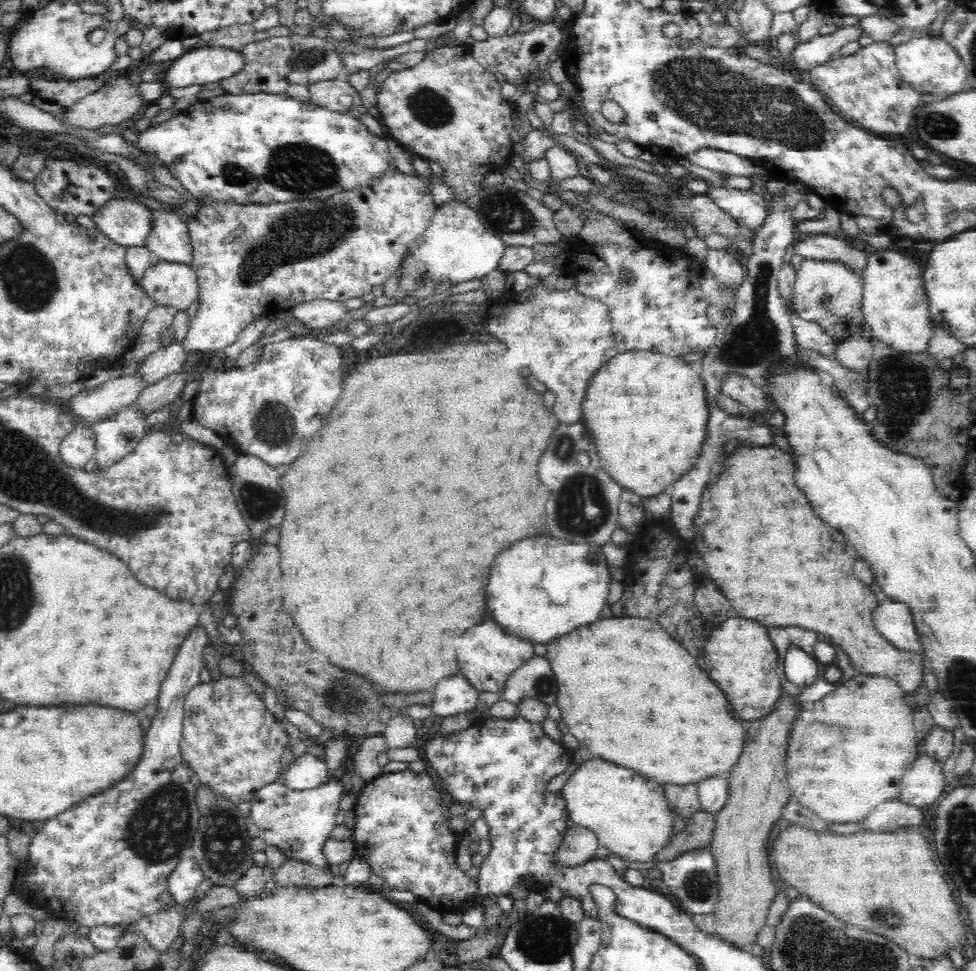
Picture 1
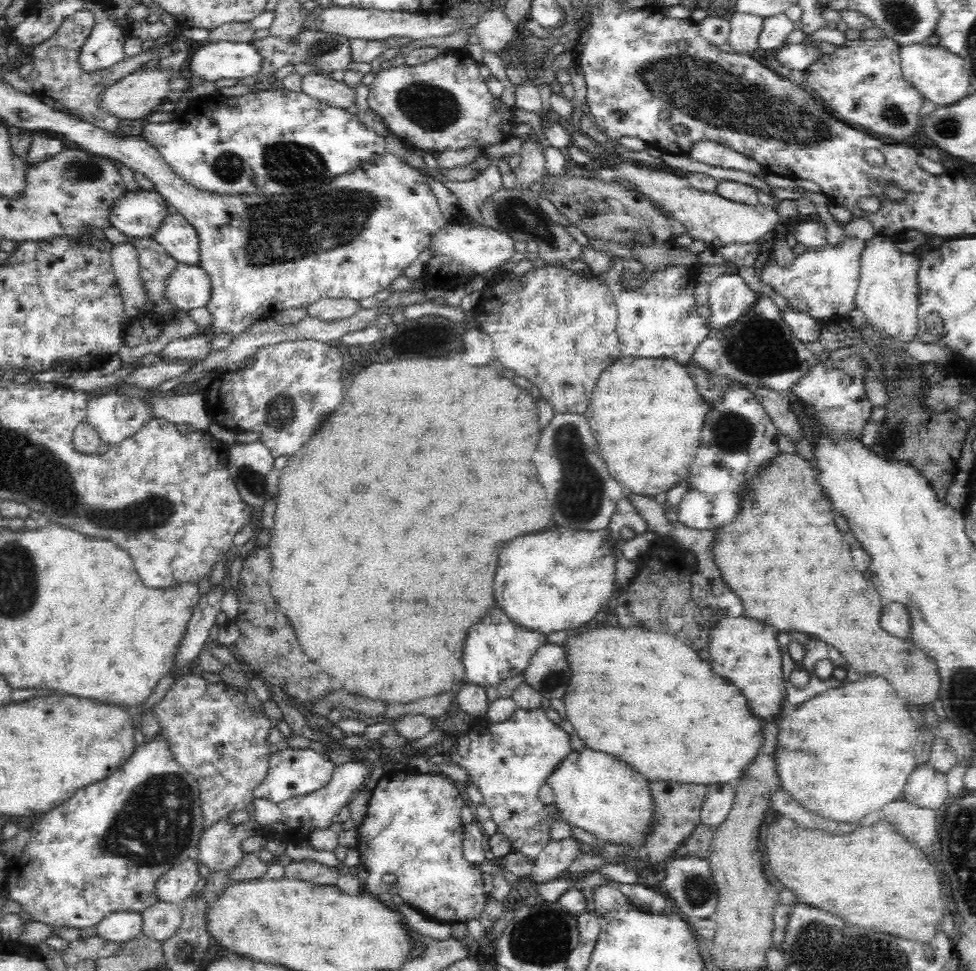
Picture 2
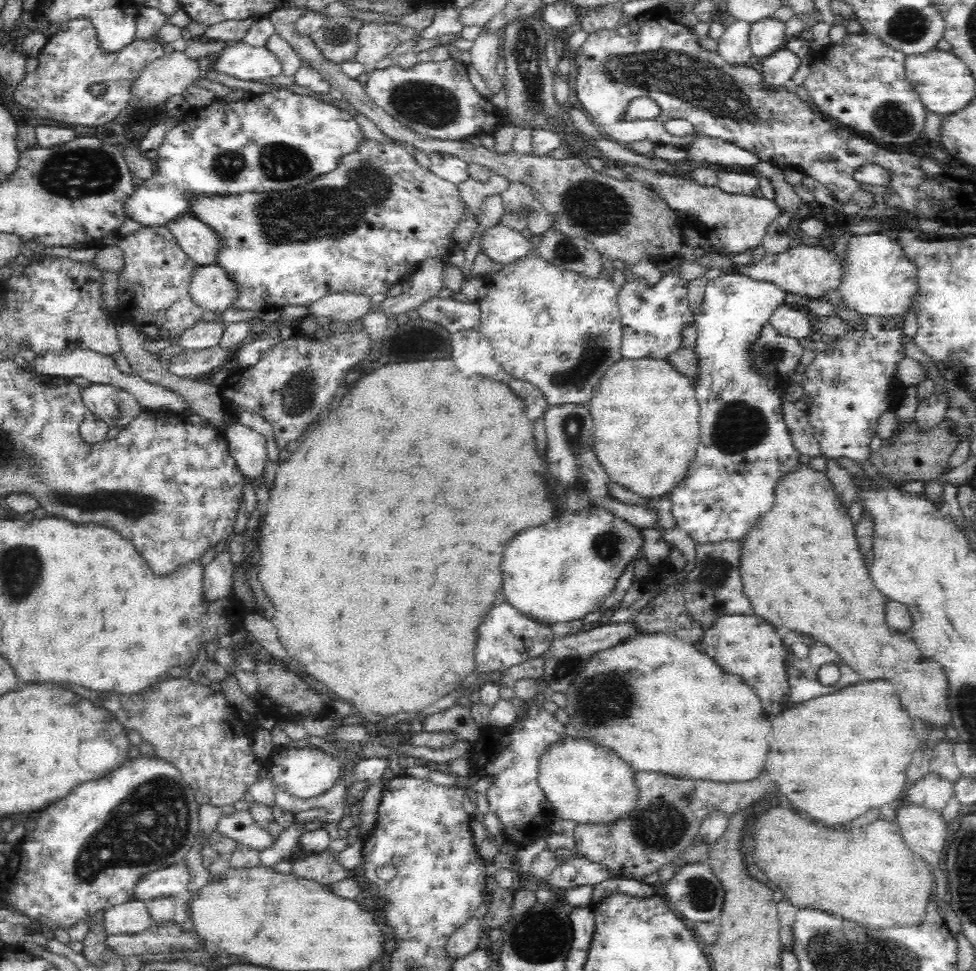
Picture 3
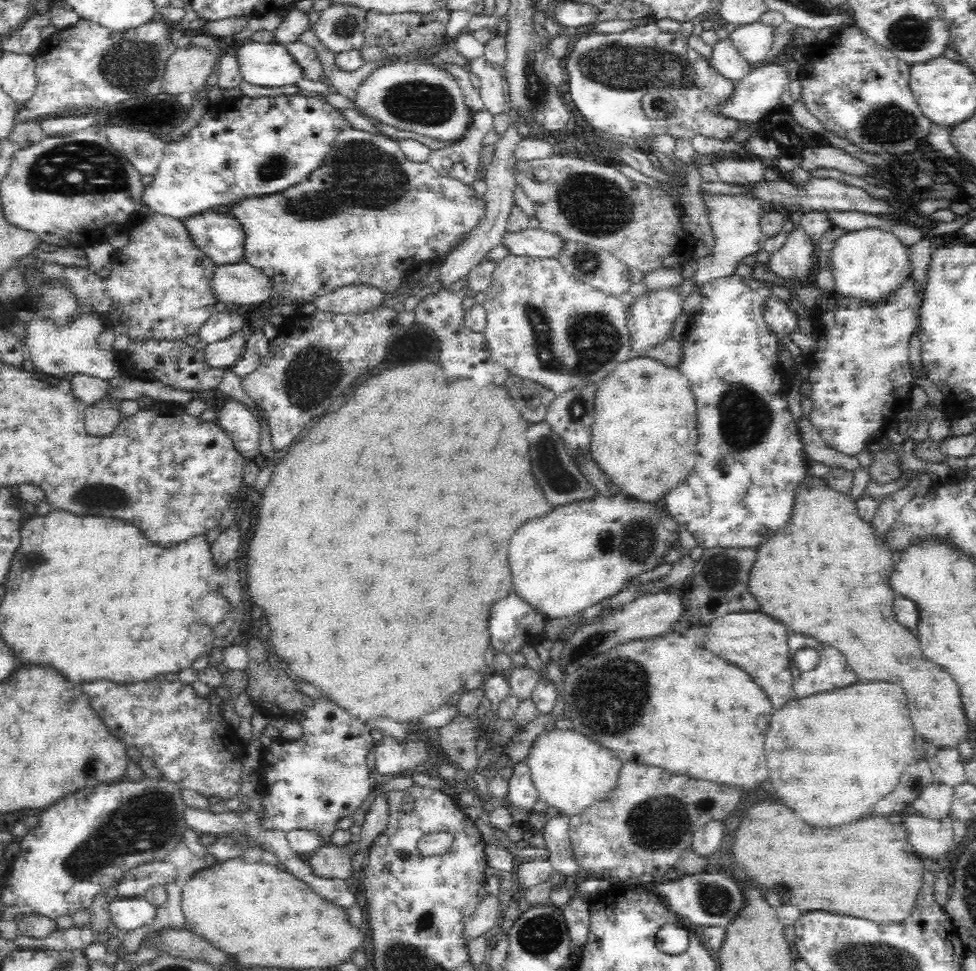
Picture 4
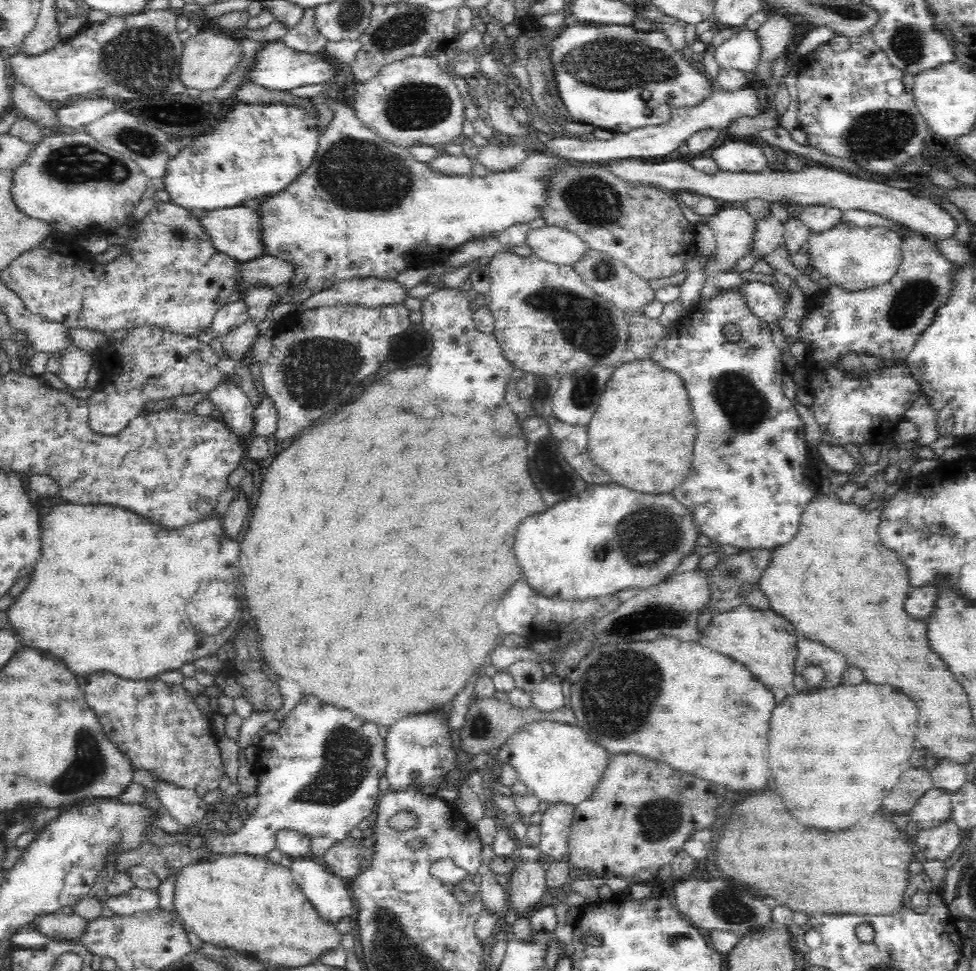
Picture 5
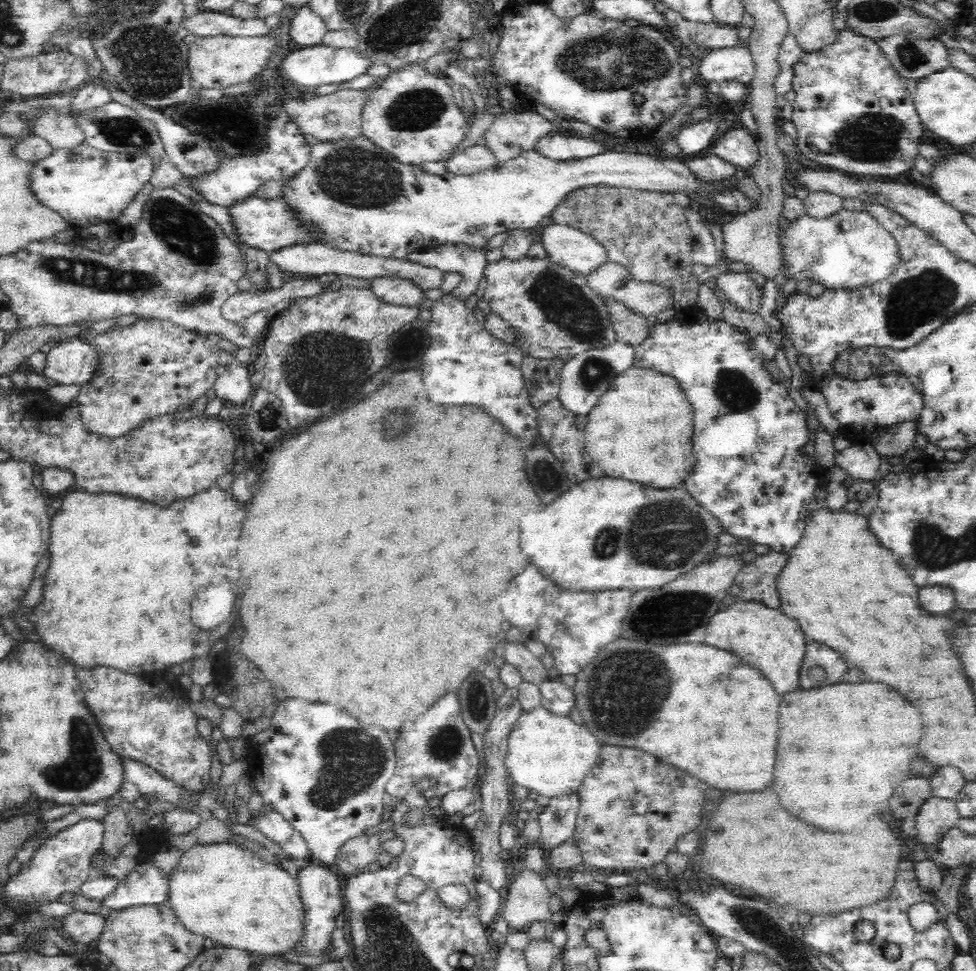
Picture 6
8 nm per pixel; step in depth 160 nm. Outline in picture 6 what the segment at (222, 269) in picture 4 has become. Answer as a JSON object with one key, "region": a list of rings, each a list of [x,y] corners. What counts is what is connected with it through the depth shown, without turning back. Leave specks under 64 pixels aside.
{"region":[[[326,243],[293,244],[279,248],[269,253],[269,259],[278,266],[284,275],[294,277],[316,278],[324,274],[336,274],[337,276],[354,277],[366,279],[369,282],[381,277],[395,277],[403,280],[410,280],[422,291],[436,290],[444,284],[444,272],[438,268],[422,266],[420,264],[407,262],[399,258],[388,258],[378,255],[360,254],[356,251],[348,251],[326,245]]]}

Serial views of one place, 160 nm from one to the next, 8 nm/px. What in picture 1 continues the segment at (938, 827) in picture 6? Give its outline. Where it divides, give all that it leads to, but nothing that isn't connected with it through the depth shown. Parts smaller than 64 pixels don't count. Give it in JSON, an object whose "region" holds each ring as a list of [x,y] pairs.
{"region":[[[923,753],[904,774],[898,800],[917,808],[930,806],[944,792],[943,764]]]}

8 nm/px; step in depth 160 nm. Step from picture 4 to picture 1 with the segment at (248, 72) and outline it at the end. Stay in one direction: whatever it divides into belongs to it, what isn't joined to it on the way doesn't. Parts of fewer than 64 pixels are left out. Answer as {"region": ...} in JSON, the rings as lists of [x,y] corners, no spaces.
{"region":[[[201,44],[168,63],[160,81],[174,88],[210,84],[236,76],[245,64],[242,51]]]}

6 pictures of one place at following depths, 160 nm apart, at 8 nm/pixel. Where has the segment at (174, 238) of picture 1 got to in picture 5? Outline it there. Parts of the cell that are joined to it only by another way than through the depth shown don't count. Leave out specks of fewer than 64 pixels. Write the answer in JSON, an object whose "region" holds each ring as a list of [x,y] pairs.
{"region":[[[249,203],[232,208],[208,210],[200,215],[200,221],[203,222],[204,229],[211,234],[214,246],[241,264],[267,254],[268,247],[264,243],[260,211]]]}

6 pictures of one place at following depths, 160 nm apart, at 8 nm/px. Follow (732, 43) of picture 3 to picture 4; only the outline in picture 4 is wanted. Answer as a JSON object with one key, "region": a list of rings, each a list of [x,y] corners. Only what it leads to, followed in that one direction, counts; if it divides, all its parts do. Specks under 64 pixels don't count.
{"region":[[[729,37],[718,41],[713,46],[711,59],[708,60],[714,70],[722,78],[730,81],[732,85],[738,85],[751,71],[752,66],[744,62],[739,54],[731,47]]]}

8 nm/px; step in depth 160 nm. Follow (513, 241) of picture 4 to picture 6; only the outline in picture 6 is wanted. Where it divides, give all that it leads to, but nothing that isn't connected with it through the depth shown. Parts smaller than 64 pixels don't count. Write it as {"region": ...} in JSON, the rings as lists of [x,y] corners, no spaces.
{"region":[[[550,223],[540,230],[547,258],[587,278],[609,262],[608,251],[589,234],[573,226]]]}

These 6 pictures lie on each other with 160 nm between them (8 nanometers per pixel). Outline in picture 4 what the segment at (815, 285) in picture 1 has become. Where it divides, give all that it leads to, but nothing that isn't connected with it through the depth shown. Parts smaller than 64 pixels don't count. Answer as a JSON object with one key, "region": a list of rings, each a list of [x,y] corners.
{"region":[[[795,227],[788,233],[783,246],[770,253],[767,268],[782,278],[792,278],[803,284],[814,284],[813,251],[815,246],[802,227]]]}

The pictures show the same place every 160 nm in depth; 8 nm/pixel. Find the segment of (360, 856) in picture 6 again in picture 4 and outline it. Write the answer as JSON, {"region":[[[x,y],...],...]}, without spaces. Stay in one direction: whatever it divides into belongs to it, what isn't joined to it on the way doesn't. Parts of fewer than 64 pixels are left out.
{"region":[[[328,845],[318,847],[309,858],[308,863],[316,874],[323,878],[338,878],[345,881],[352,873],[353,853],[346,845]]]}

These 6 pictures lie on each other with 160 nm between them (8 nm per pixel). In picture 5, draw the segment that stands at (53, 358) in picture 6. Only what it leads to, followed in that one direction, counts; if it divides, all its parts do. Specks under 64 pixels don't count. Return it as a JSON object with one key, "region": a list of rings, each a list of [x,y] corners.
{"region":[[[72,344],[69,350],[64,350],[60,354],[56,376],[65,382],[70,392],[84,389],[86,376],[92,368],[94,358],[93,353]]]}

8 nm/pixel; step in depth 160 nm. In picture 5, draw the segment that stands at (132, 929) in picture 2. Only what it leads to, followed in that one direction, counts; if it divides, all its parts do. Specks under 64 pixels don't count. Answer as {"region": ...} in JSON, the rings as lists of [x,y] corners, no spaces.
{"region":[[[130,888],[124,894],[108,897],[103,904],[108,906],[115,915],[131,915],[140,911],[158,908],[160,896],[157,888]]]}

